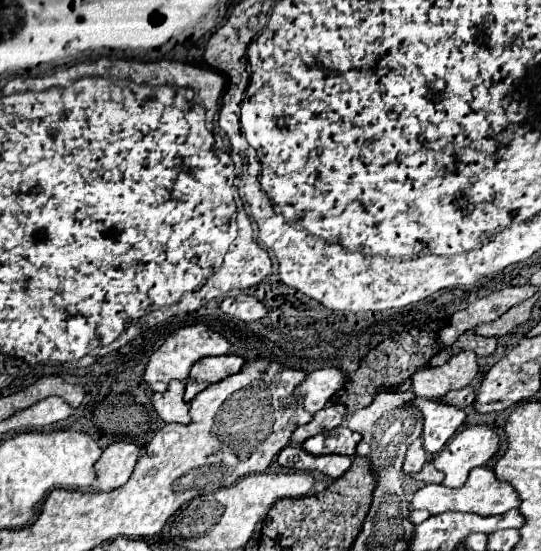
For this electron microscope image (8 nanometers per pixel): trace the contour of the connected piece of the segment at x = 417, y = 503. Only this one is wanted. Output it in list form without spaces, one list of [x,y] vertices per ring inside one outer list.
[[[480,466],[470,470],[470,476],[462,488],[446,488],[442,484],[426,484],[414,494],[412,508],[418,510],[428,510],[430,514],[442,514],[446,510],[454,512],[472,512],[478,516],[494,516],[494,514],[504,514],[512,508],[520,506],[520,498],[514,492],[514,488],[508,482],[498,482],[494,478],[494,470],[488,466]]]

